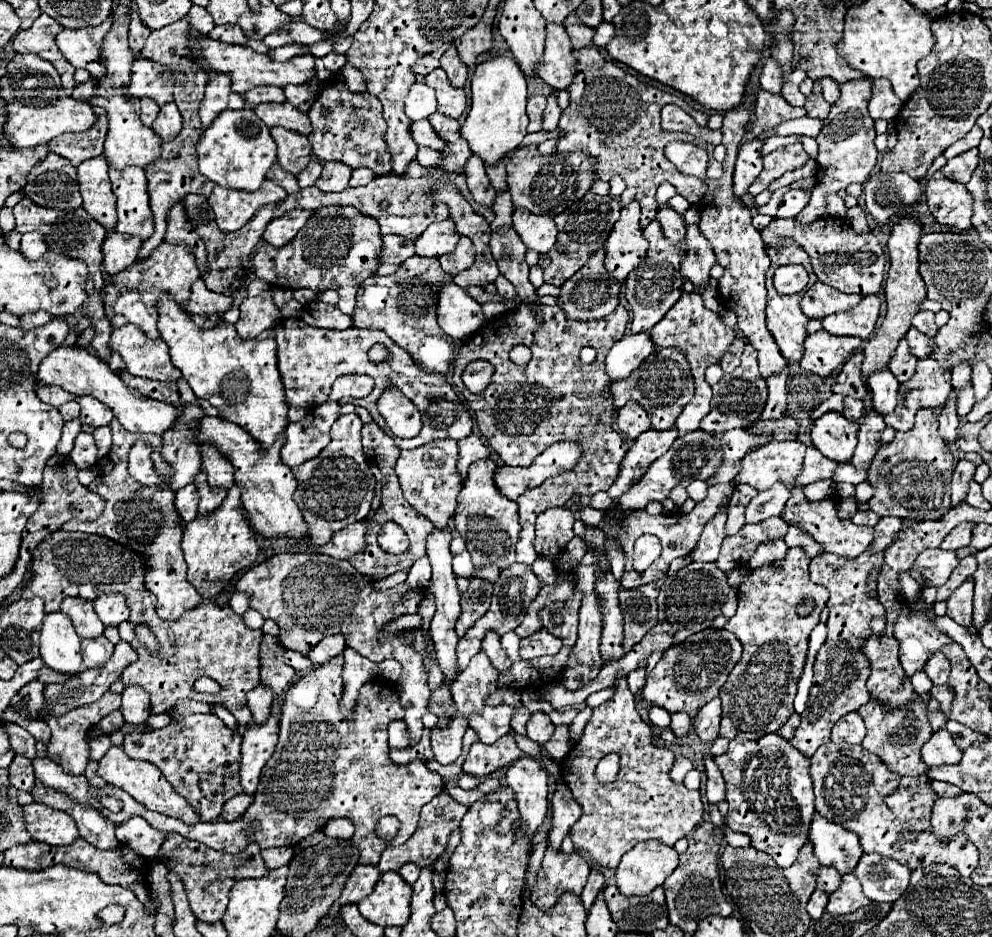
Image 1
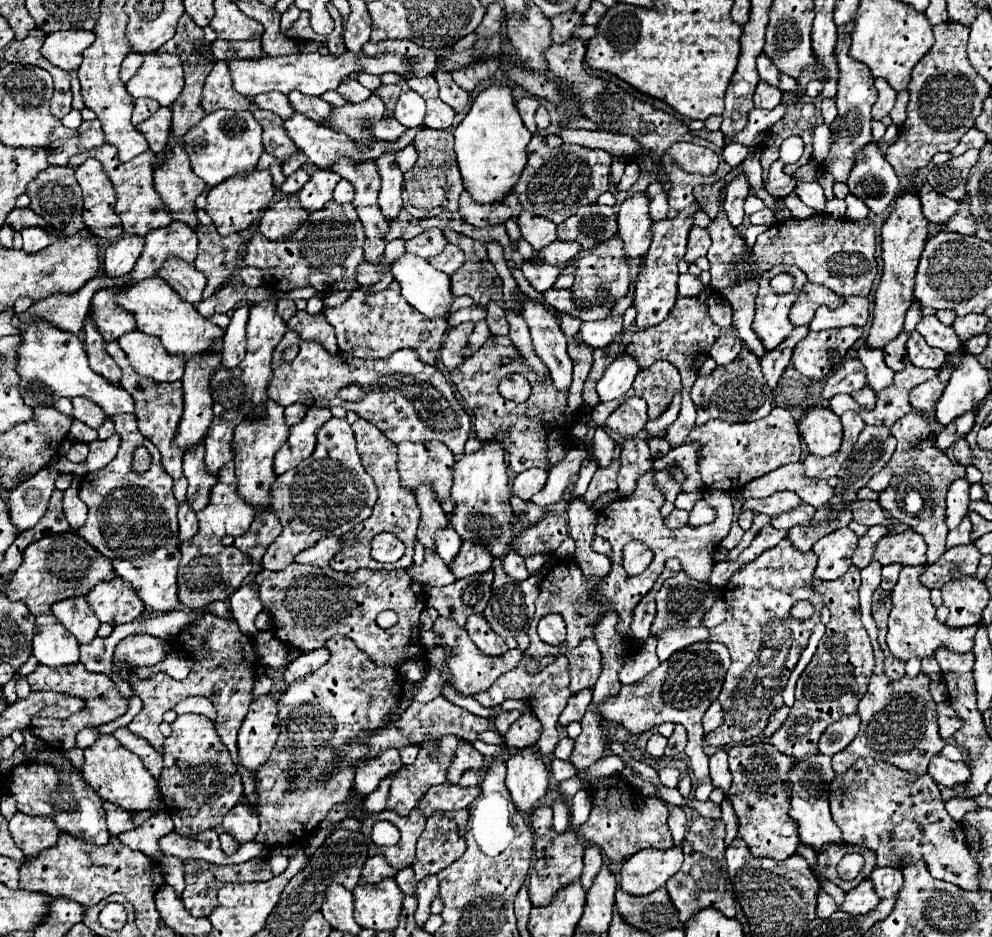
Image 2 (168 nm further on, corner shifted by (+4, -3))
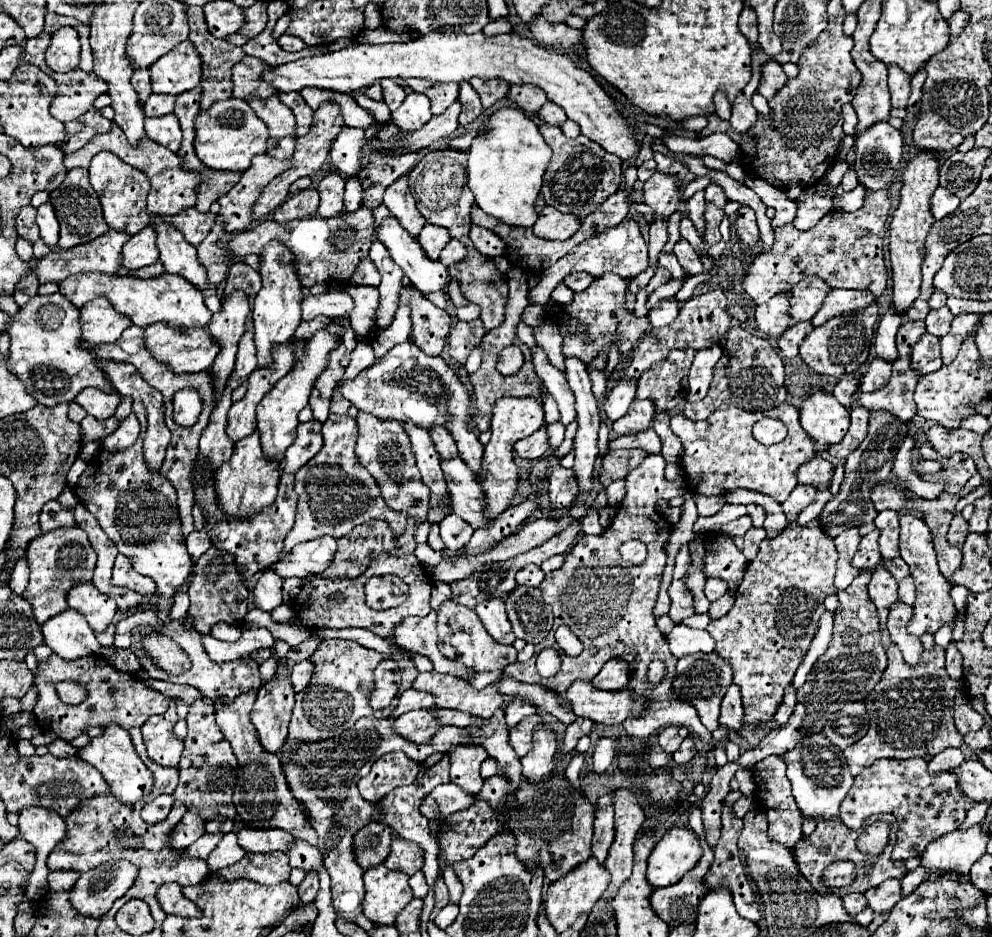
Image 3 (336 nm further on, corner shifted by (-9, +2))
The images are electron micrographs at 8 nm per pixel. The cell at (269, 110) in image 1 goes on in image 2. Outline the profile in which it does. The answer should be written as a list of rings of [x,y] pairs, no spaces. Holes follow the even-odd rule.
[[[295,113],[291,119],[287,119],[285,121],[285,129],[287,129],[287,135],[293,139],[293,143],[311,159],[313,165],[317,165],[319,169],[331,169],[335,165],[335,161],[341,159],[341,157],[347,157],[353,163],[363,163],[363,161],[377,161],[383,153],[397,153],[403,147],[413,143],[417,131],[421,131],[423,125],[415,127],[415,129],[407,129],[397,141],[373,141],[373,145],[369,145],[369,147],[357,147],[355,141],[351,137],[347,137],[345,133],[337,133],[337,131],[325,127],[325,125],[319,125],[319,123],[311,121],[311,119],[307,119],[301,113]]]

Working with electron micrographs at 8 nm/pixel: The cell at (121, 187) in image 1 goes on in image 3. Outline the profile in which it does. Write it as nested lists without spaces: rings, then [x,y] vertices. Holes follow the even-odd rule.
[[[116,124],[112,126],[112,130],[110,130],[108,134],[96,136],[94,140],[90,140],[90,142],[88,142],[84,148],[80,148],[78,152],[72,152],[72,154],[64,156],[64,164],[66,164],[68,170],[70,170],[70,168],[78,168],[78,166],[88,168],[88,166],[90,166],[90,160],[92,160],[98,152],[102,152],[102,150],[108,150],[108,152],[116,154],[118,158],[122,158],[124,162],[128,162],[130,166],[142,170],[142,172],[148,176],[152,188],[150,188],[150,192],[148,192],[146,212],[148,212],[152,218],[158,216],[158,218],[170,220],[170,218],[176,216],[178,212],[182,212],[182,210],[186,210],[186,208],[192,208],[192,206],[196,204],[196,186],[198,186],[200,176],[198,176],[196,172],[184,170],[184,168],[182,168],[182,160],[180,160],[178,154],[166,150],[162,144],[156,144],[156,142],[152,142],[150,138],[144,138],[144,140],[140,142],[140,146],[134,148],[134,146],[126,140],[124,132],[122,132]]]

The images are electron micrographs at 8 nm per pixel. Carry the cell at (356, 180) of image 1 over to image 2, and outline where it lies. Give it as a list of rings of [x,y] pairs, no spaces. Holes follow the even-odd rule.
[[[341,179],[333,193],[335,203],[351,203],[353,201],[353,185],[347,179]]]

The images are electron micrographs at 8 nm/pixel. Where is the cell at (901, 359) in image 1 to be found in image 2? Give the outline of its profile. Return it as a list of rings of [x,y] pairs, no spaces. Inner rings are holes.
[[[901,331],[891,343],[887,343],[883,347],[883,353],[885,353],[885,363],[887,367],[891,367],[893,371],[901,371],[905,365],[907,365],[907,349],[905,349],[905,343],[909,339],[909,333]]]

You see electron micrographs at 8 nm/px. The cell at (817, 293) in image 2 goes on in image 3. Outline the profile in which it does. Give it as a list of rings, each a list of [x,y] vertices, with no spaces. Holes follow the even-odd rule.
[[[806,276],[804,280],[800,280],[800,282],[792,288],[790,316],[792,316],[796,322],[812,320],[830,290],[832,290],[832,288],[826,286],[826,282],[822,282],[822,278]]]

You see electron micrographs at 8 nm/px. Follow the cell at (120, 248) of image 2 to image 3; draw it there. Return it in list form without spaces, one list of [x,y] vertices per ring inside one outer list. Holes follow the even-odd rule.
[[[146,226],[138,234],[134,234],[122,248],[122,264],[128,270],[138,270],[142,266],[150,266],[158,262],[158,246],[156,246],[156,230]]]

